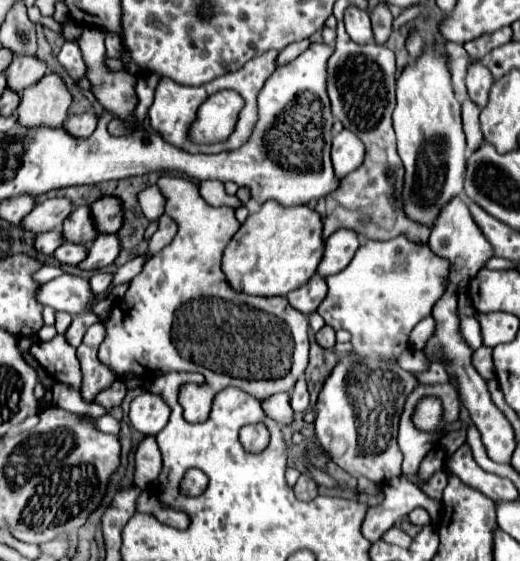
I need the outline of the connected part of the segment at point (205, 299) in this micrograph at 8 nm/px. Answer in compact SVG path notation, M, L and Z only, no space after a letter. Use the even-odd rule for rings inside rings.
M162 175L158 179L158 189L166 197L166 215L178 223L178 233L144 265L142 273L130 281L126 295L114 303L110 319L104 323L108 335L100 345L100 359L112 367L116 377L126 371L132 371L138 377L148 371L204 373L204 385L188 383L178 389L178 403L184 409L184 419L190 423L206 421L214 393L230 385L250 393L256 399L288 391L308 365L308 319L300 311L292 309L286 297L250 297L244 293L234 293L234 289L228 285L220 269L220 261L228 239L240 229L232 207L210 207L200 197L196 183L172 175ZM278 381L286 383L278 387Z

